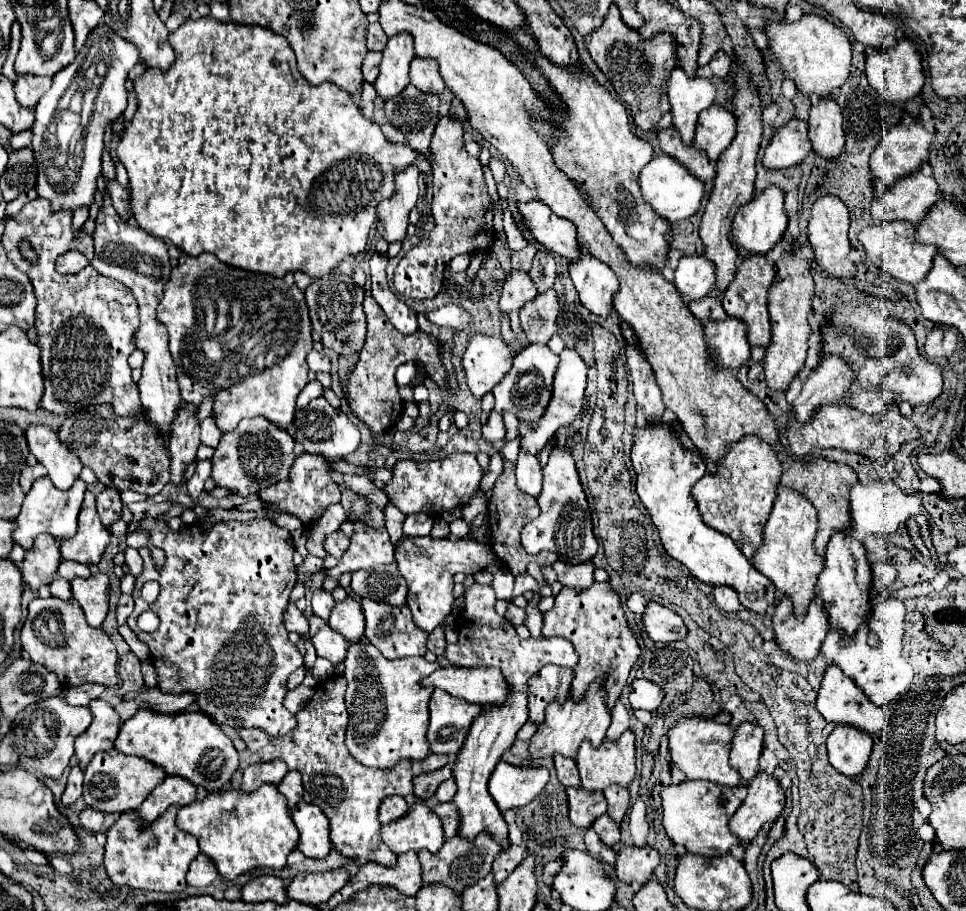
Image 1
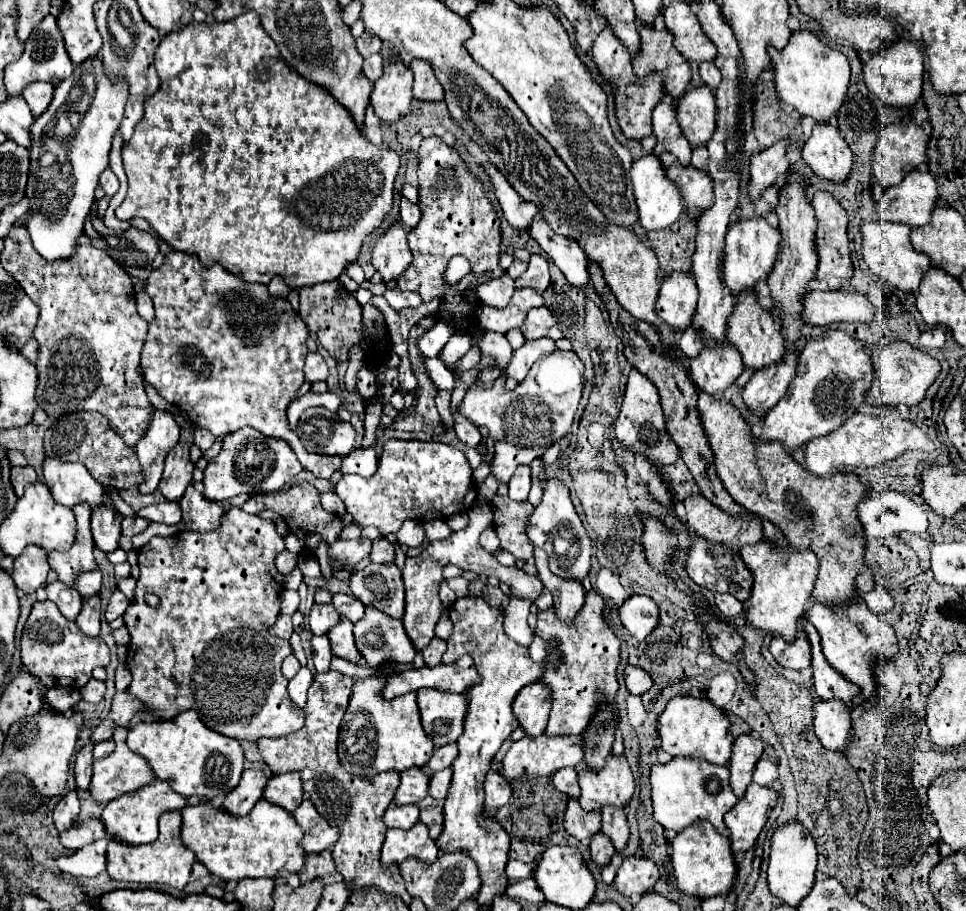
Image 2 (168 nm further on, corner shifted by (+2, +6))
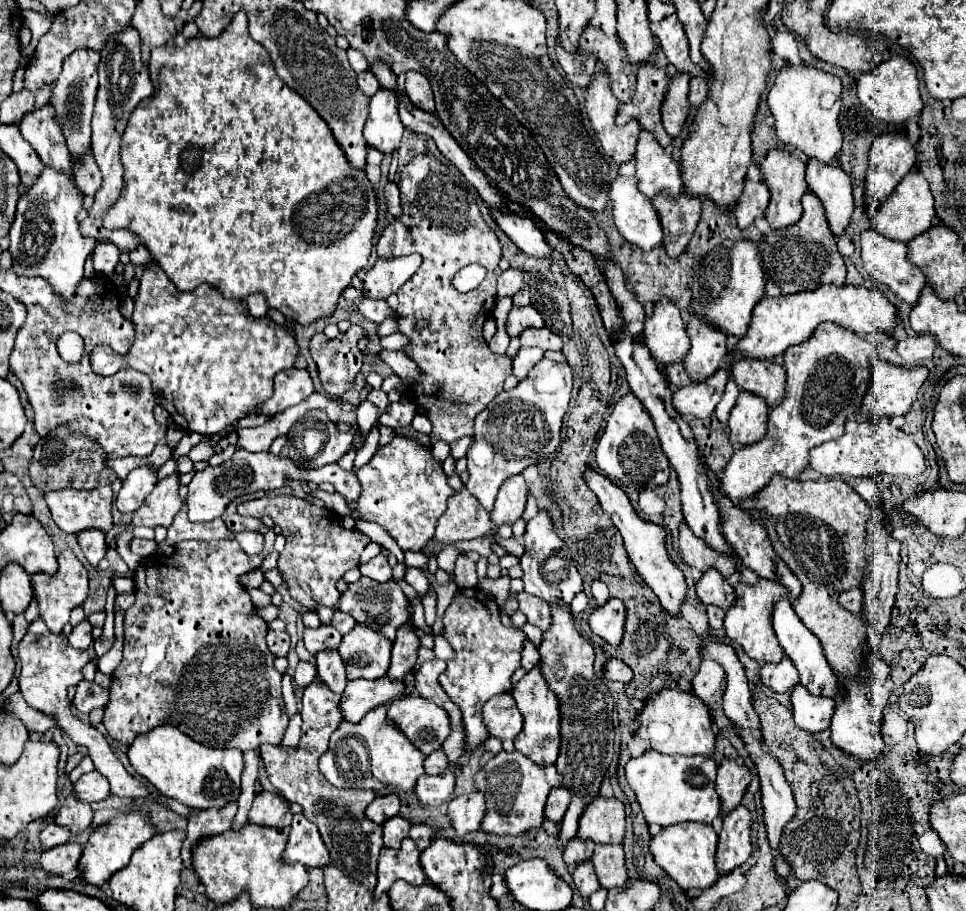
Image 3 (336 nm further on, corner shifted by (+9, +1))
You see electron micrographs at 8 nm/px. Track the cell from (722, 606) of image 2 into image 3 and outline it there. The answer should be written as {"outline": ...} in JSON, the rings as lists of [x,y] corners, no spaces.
{"outline":[[[709,605],[707,607],[707,617],[709,617],[709,627],[711,629],[721,629],[723,627],[723,619],[725,619],[725,611],[719,607]]]}

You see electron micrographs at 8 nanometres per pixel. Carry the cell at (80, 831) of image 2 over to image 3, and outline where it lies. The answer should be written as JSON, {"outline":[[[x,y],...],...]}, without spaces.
{"outline":[[[63,843],[49,851],[43,851],[39,863],[45,871],[49,871],[53,875],[65,875],[77,867],[81,851],[83,849],[77,843]]]}

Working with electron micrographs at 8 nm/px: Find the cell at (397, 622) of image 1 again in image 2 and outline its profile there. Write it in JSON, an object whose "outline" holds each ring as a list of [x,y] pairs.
{"outline":[[[366,606],[364,616],[354,624],[356,648],[368,666],[380,666],[386,660],[398,664],[410,664],[416,656],[416,648],[408,638],[402,620],[388,618],[380,610]]]}

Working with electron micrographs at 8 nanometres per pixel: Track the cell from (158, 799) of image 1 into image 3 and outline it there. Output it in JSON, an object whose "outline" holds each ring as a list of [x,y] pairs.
{"outline":[[[131,811],[127,815],[119,815],[115,817],[111,823],[99,827],[97,831],[91,833],[83,855],[81,855],[81,863],[77,865],[79,869],[79,879],[87,885],[93,887],[103,887],[113,873],[117,873],[119,869],[123,869],[129,863],[131,853],[141,847],[141,843],[149,841],[155,835],[155,829],[147,823],[147,815],[143,815],[141,811]]]}

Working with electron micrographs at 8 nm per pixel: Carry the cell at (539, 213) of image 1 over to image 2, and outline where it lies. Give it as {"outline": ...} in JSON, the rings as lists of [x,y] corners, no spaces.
{"outline":[[[482,162],[482,166],[494,180],[496,198],[500,202],[500,208],[502,208],[506,220],[518,230],[528,230],[528,226],[532,226],[534,218],[540,214],[536,210],[536,204],[520,198],[520,194],[516,194],[516,190],[512,190],[508,180],[496,170],[496,166],[490,166],[490,162]]]}

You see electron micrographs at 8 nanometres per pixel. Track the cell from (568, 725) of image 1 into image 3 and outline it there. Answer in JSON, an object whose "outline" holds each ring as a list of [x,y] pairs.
{"outline":[[[501,751],[475,773],[473,781],[475,789],[481,791],[487,801],[487,813],[481,821],[481,829],[485,833],[497,835],[523,835],[543,825],[543,809],[547,795],[561,783],[561,775],[557,773],[555,765],[541,769],[525,755],[519,755],[519,751]]]}

